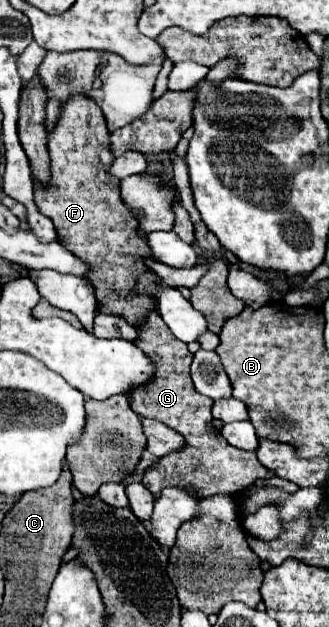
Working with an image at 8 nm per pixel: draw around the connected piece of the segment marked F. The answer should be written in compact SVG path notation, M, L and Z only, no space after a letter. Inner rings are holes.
M84 95L70 97L62 105L62 117L48 137L48 151L50 151L50 159L52 159L52 163L50 163L52 185L50 187L34 185L38 211L52 219L60 243L74 257L82 259L90 267L88 279L96 289L98 311L104 313L104 315L122 317L132 327L140 327L146 321L148 313L156 309L156 299L154 297L134 293L138 275L148 271L148 267L144 265L144 259L152 257L152 251L148 247L148 235L142 235L142 233L136 231L138 229L138 219L132 215L132 211L120 199L120 179L110 173L110 165L116 157L110 149L110 131L106 127L106 121L104 121L104 115L102 115L100 107Z

